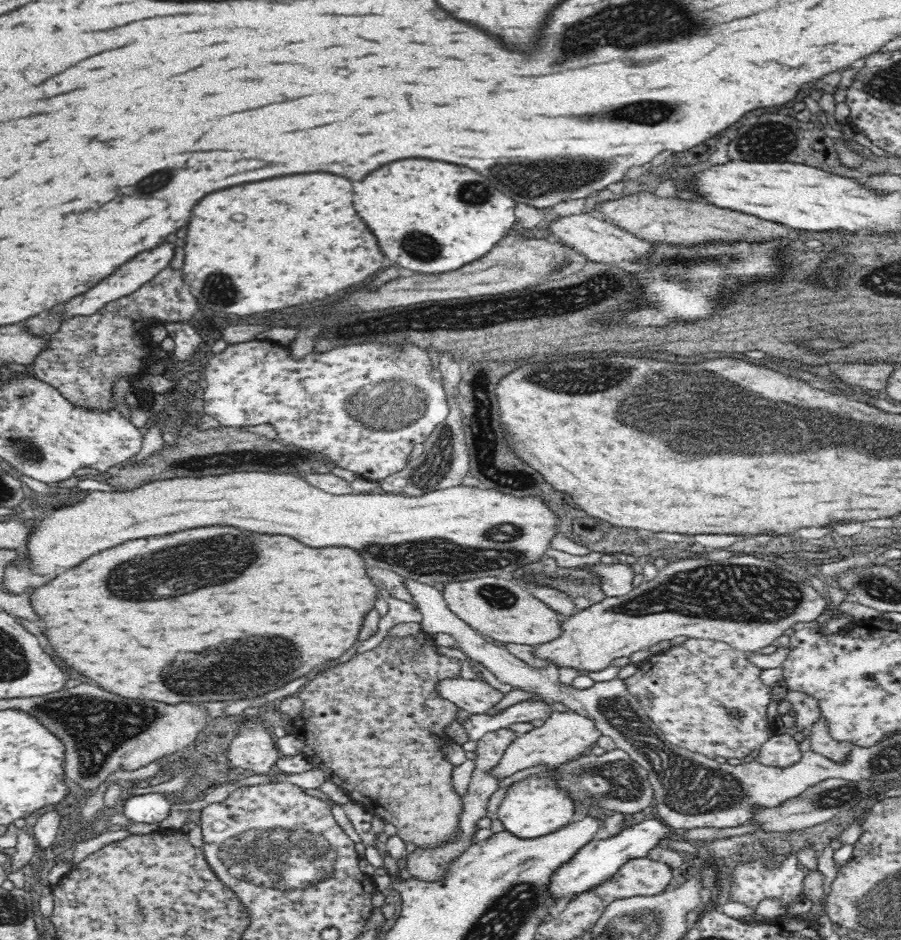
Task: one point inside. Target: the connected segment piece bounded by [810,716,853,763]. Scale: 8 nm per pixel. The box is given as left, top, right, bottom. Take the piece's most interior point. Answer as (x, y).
(822, 743)

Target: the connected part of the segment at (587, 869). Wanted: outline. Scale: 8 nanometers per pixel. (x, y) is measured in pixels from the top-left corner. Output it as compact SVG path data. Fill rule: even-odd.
M648 819L624 828L620 833L604 840L591 840L584 845L568 862L558 867L551 876L549 894L557 900L572 900L574 896L588 892L590 888L598 886L608 880L612 874L631 858L650 856L650 852L658 846L664 846L664 840L672 836L672 829L666 827L660 820Z

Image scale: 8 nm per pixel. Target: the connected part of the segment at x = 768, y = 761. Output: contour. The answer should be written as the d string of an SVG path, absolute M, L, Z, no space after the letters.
M793 734L772 736L755 755L758 763L764 766L778 766L786 768L801 760L803 754L799 750L799 744L794 740Z

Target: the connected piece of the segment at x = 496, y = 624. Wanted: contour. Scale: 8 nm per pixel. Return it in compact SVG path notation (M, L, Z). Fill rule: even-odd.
M480 577L448 582L444 586L443 597L448 608L474 630L494 640L536 647L554 640L562 632L560 624L564 617L510 577Z

